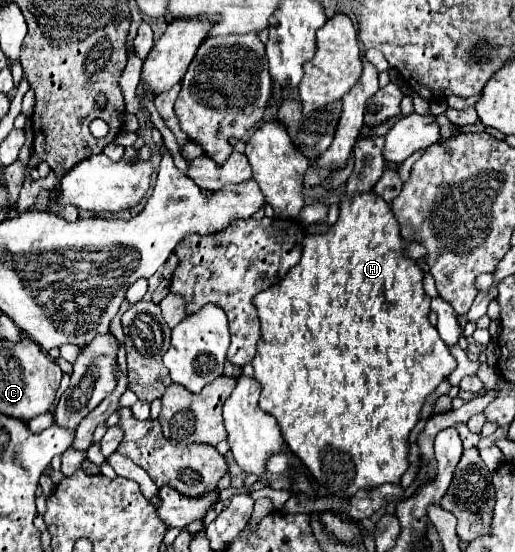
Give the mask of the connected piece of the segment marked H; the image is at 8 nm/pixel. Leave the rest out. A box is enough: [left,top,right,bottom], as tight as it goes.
[254,192,456,498]

